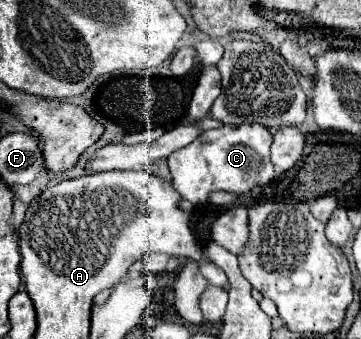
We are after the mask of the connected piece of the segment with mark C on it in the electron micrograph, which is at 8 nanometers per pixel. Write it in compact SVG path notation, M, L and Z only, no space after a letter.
M226 124L216 130L206 130L192 144L168 156L172 184L178 190L178 194L192 204L204 204L208 200L208 194L214 190L246 194L258 186L266 186L274 180L270 144L272 132L262 124Z

